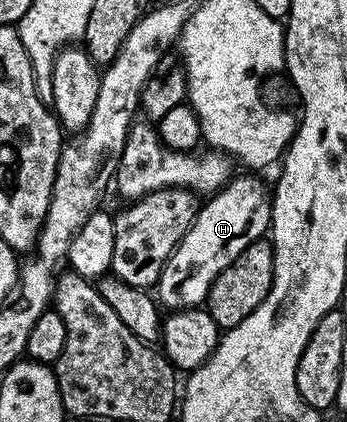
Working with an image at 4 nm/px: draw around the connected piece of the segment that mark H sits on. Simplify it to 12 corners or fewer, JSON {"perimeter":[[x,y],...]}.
{"perimeter":[[235,176],[199,208],[165,261],[156,297],[199,308],[252,242],[271,190]]}

